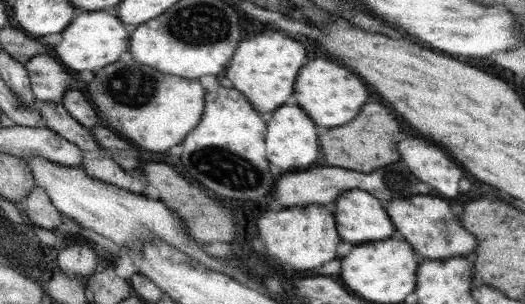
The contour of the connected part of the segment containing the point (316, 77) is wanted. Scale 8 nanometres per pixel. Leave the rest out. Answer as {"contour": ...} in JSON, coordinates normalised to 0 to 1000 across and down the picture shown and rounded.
{"contour":[[[608,191],[581,211],[581,237],[573,237],[573,263],[566,263],[566,303],[558,309],[558,322],[566,329],[566,342],[573,342],[573,355],[581,355],[581,368],[589,368],[589,382],[596,382],[596,395],[604,395],[604,408],[638,421],[661,408],[680,382],[684,355],[703,329],[703,296],[691,263],[684,263],[669,230],[630,197]]]}

